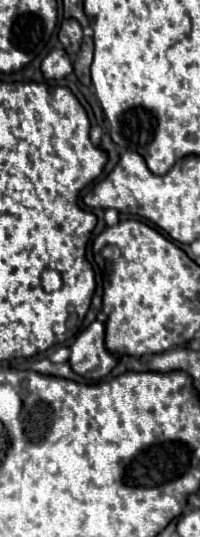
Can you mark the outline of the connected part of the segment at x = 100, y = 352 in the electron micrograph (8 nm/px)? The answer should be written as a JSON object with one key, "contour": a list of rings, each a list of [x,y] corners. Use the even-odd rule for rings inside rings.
{"contour":[[[92,322],[70,346],[70,366],[84,378],[104,378],[116,366],[116,358],[106,350],[104,344],[104,322]]]}

